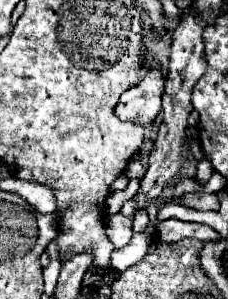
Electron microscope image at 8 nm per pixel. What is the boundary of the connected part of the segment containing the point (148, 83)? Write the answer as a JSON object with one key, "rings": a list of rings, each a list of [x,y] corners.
{"rings":[[[146,58],[146,68],[148,74],[144,76],[144,80],[138,86],[134,86],[134,90],[122,94],[114,110],[118,118],[130,122],[142,122],[142,126],[152,124],[160,114],[162,110],[160,96],[166,82],[166,78],[160,72],[160,62],[156,58]]]}

